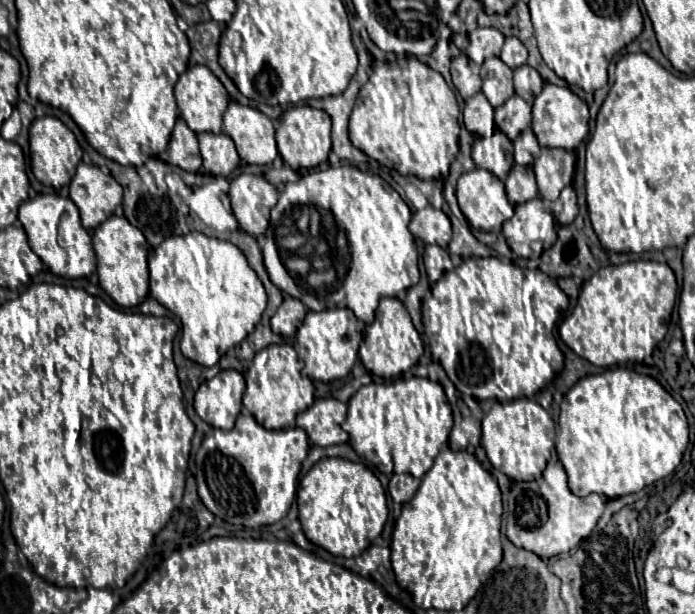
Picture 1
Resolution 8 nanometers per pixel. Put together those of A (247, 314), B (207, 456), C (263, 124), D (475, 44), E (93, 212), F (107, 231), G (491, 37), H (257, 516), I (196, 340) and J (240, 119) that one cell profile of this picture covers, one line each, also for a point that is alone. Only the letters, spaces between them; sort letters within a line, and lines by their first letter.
A I
B H
C J
D G
E
F

